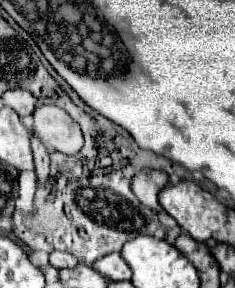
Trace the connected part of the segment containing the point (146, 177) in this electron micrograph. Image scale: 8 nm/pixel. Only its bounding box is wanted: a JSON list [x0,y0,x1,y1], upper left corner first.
[131,170,169,212]

